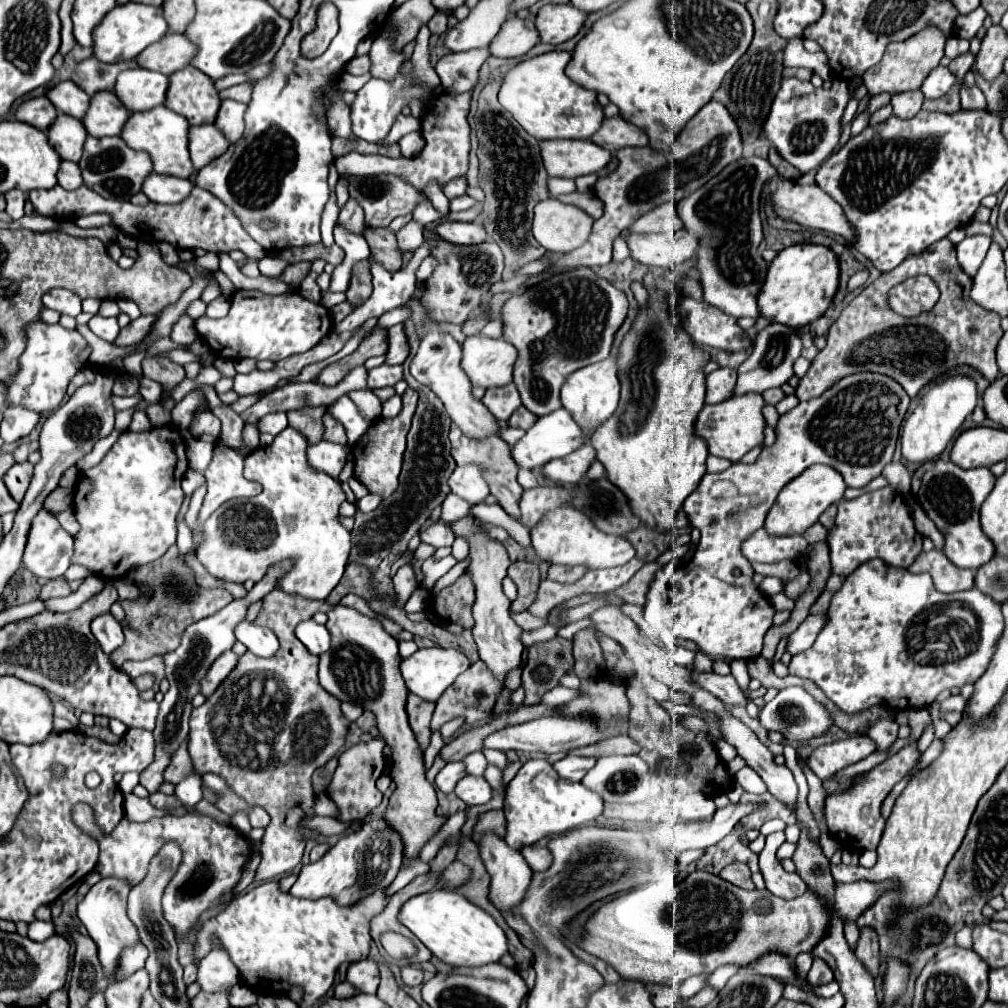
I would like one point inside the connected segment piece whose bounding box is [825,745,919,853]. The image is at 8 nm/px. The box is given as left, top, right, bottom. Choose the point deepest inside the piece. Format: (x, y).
(855, 819)

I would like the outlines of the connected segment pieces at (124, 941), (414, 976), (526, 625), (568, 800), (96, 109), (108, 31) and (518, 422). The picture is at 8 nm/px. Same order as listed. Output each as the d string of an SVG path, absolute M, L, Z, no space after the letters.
M105 877L99 883L95 883L89 889L89 893L83 897L83 901L77 905L77 917L85 925L89 937L95 941L95 945L99 949L99 961L103 963L103 971L107 973L109 981L113 981L113 977L115 977L117 959L119 959L121 949L125 945L139 943L135 925L127 919L127 915L123 911L125 901L127 901L127 889L129 889L129 883L125 879Z
M413 965L403 967L403 969L401 969L401 979L403 979L403 983L409 985L409 987L421 985L421 983L423 983L423 971L421 971L419 967L413 967Z
M513 613L511 615L513 617L513 621L521 627L521 629L525 629L525 631L531 631L531 629L537 629L537 627L543 627L547 621L543 621L543 619L537 619L537 617L533 617L533 615L529 615L529 613Z
M531 759L507 785L503 809L507 817L505 841L507 845L519 849L521 845L533 845L543 837L593 823L603 813L603 801L599 799L599 795L595 795L581 783L559 779L553 765L545 759Z
M99 91L91 97L89 109L83 117L83 125L91 137L109 137L119 135L129 111L111 91Z
M125 3L113 7L101 23L93 29L93 57L103 63L117 63L125 59L135 59L147 45L159 41L167 33L167 23L163 19L163 9L143 3Z
M519 407L519 409L511 415L509 425L511 425L511 427L521 427L521 429L525 429L525 431L527 431L527 427L531 427L537 419L539 419L537 415L533 415L531 411L527 411L525 407Z

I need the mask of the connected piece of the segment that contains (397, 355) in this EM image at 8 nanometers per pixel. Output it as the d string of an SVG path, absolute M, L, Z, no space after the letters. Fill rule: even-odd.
M403 325L389 327L389 351L387 351L387 363L399 365L409 355L409 341L403 331Z

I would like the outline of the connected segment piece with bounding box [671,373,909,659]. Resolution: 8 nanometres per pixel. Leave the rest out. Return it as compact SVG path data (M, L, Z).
M855 373L843 377L839 383L833 383L821 397L801 401L797 407L779 417L775 427L775 443L761 451L755 463L743 465L733 463L723 473L707 473L699 487L687 497L685 513L689 523L701 531L701 543L695 557L677 569L673 587L673 609L675 609L675 631L681 639L695 641L707 655L729 655L733 659L751 659L757 657L763 649L763 637L767 629L773 625L775 609L767 597L753 585L753 569L751 563L741 555L739 547L747 535L755 529L763 527L765 517L775 503L779 491L801 475L813 463L825 463L835 467L849 487L861 489L869 485L871 479L879 477L887 463L893 459L893 451L897 445L897 435L901 421L909 409L909 395L903 387L881 373Z

